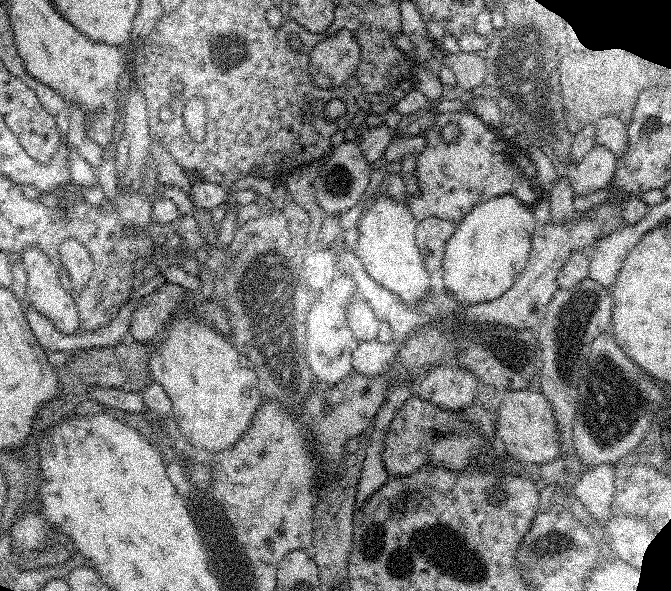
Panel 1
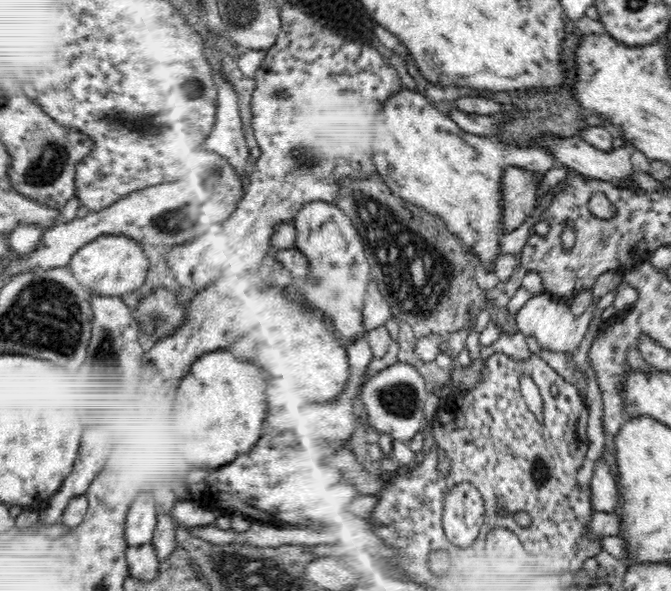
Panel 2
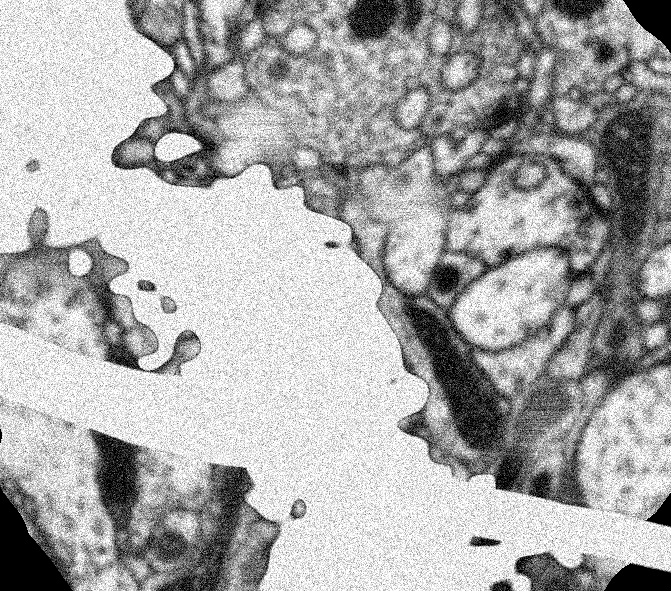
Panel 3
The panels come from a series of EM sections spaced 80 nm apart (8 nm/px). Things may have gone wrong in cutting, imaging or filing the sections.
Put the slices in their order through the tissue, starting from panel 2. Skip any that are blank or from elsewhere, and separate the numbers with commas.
2, 1, 3

